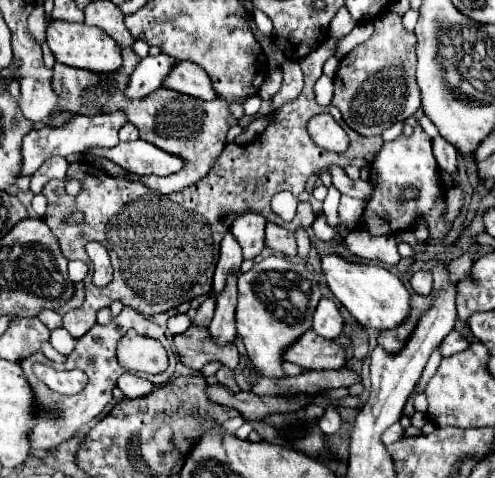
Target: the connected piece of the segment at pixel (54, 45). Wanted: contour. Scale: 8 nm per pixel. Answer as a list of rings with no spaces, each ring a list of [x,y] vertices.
[[[51,21],[47,25],[47,45],[59,63],[75,69],[87,69],[93,73],[115,73],[121,69],[121,51],[117,43],[99,27],[89,27],[85,23]]]

